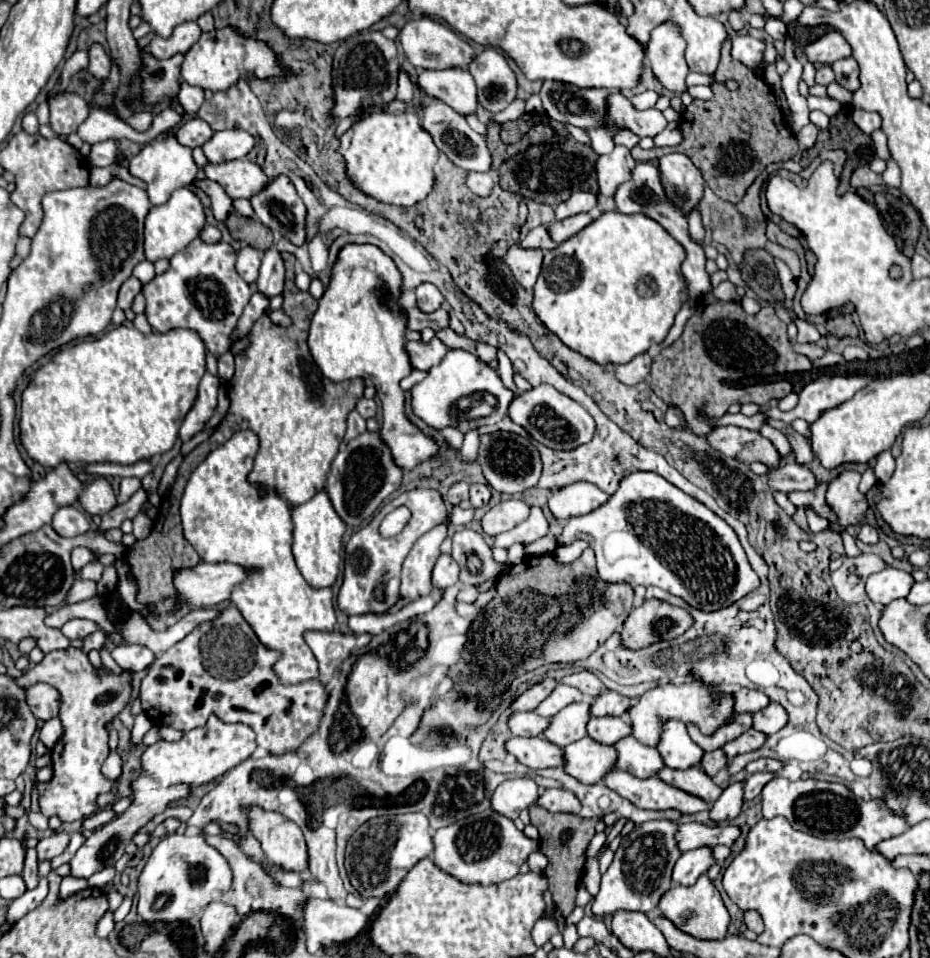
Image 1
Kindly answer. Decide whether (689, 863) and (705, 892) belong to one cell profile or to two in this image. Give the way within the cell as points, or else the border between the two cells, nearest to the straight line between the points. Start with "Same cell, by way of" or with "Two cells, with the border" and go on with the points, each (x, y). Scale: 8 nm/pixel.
Two cells, with the border (672, 884), (691, 886), (697, 882), (697, 879), (701, 875), (707, 874)

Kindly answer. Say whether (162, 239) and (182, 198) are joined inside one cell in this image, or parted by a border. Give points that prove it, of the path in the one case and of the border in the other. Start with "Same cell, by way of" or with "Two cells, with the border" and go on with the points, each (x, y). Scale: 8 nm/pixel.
Same cell, by way of (164, 239)

